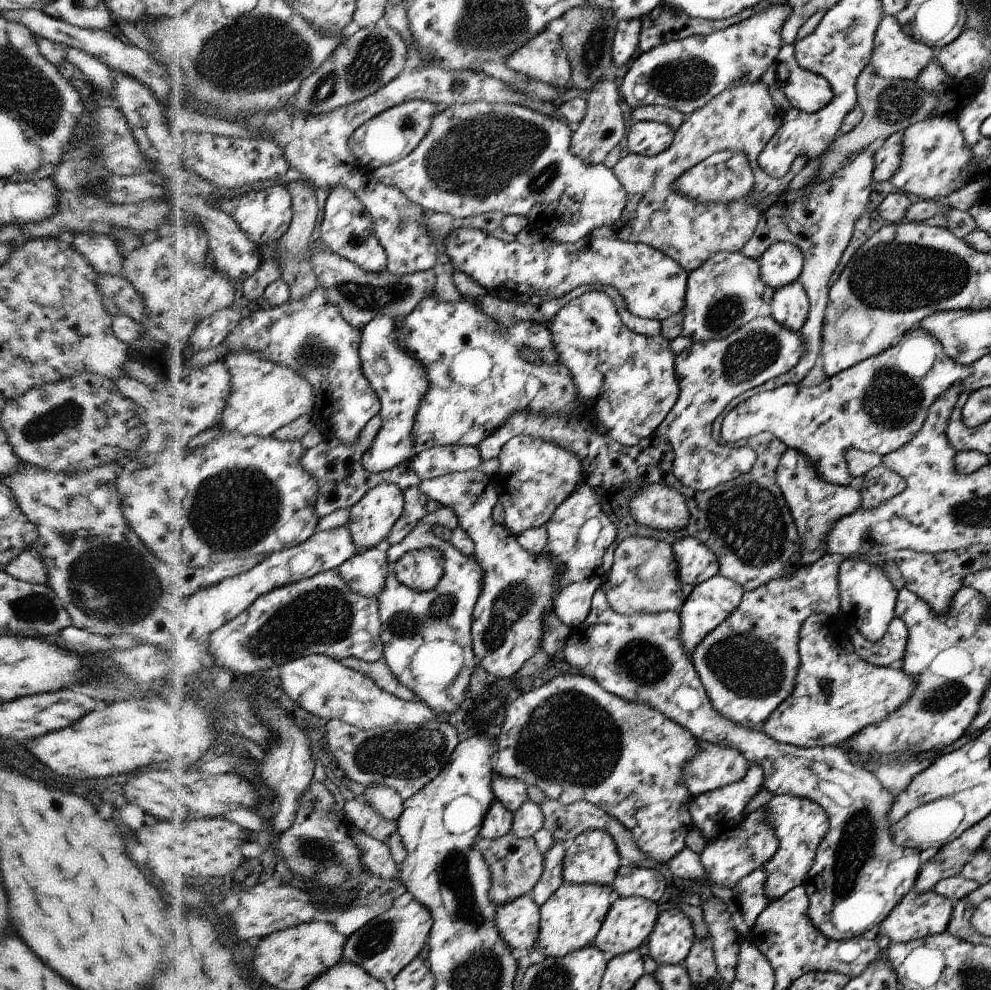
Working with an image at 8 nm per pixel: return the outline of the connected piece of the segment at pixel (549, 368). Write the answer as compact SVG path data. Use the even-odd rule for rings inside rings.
M434 295L420 301L420 306L412 314L409 314L405 318L400 318L400 320L403 322L403 329L399 330L399 342L426 367L430 384L430 390L428 390L428 394L426 394L424 401L420 405L419 418L415 426L418 454L434 447L443 447L446 445L470 445L471 447L478 447L485 438L488 438L488 436L500 429L514 413L530 413L533 415L542 415L543 417L559 415L564 418L563 415L574 412L578 414L585 409L584 405L578 401L578 397L576 396L576 386L574 385L574 379L572 379L570 369L566 365L560 365L559 354L555 349L552 333L546 325L529 321L518 322L518 324L504 331L500 323L497 323L483 312L480 312L471 302L466 301L462 296L460 300L444 302ZM524 349L536 349L543 358L543 361L539 365L528 362L521 356L521 352Z

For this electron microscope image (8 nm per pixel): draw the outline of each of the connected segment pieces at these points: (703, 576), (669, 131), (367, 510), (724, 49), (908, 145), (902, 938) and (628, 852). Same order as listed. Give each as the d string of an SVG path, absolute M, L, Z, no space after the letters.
M684 537L673 545L678 563L681 584L702 585L719 574L719 559L716 554L697 538Z
M636 121L626 140L630 153L656 156L663 153L675 140L675 128L656 121Z
M381 483L352 508L352 518L348 526L354 535L360 552L383 547L390 538L396 523L404 516L407 509L407 495L399 484Z
M785 2L772 4L766 6L764 11L759 10L754 16L724 30L709 35L692 35L679 40L668 41L659 44L656 48L644 51L636 58L632 67L624 76L623 83L619 88L620 92L632 109L658 105L691 115L726 89L760 82L762 74L776 60L776 56L779 56L782 52L784 42L781 30L787 18L791 16L791 12L790 5L786 5Z
M948 114L910 125L902 132L903 164L890 183L900 192L914 194L922 201L945 199L966 186L972 180L970 175L963 177L963 171L971 164L973 148L966 142L962 131L956 116Z
M934 888L927 891L911 890L898 905L892 909L890 916L879 924L881 940L892 943L907 943L947 930L951 922L954 903L948 897L938 894Z
M546 796L540 806L544 817L543 825L552 833L554 839L560 839L562 841L574 840L585 830L598 829L607 831L611 835L619 847L619 855L622 858L626 858L626 860L630 860L632 865L648 857L638 848L631 831L619 819L609 815L601 806L592 804L584 799L565 805L562 802L558 802L558 800L548 799Z

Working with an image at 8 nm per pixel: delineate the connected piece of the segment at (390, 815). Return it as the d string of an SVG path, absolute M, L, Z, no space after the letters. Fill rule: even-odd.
M386 785L369 787L364 798L374 810L388 820L399 821L405 811L405 798L400 791Z

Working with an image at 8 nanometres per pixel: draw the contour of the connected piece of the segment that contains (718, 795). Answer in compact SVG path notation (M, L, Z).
M750 765L745 777L740 782L729 784L728 786L714 789L696 797L695 804L691 808L692 822L696 823L696 828L709 843L723 841L734 835L741 827L747 813L747 804L757 793L760 786L760 770L756 765Z

